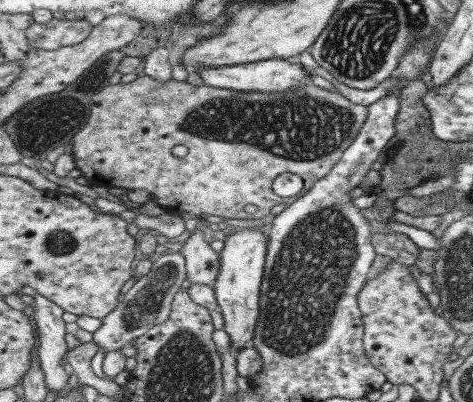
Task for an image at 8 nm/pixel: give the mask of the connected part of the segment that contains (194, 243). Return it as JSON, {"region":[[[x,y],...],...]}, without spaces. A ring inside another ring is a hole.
{"region":[[[195,228],[184,244],[180,253],[186,261],[186,277],[193,284],[207,284],[213,288],[221,263],[218,253],[211,248],[210,243],[205,239],[203,230]]]}

